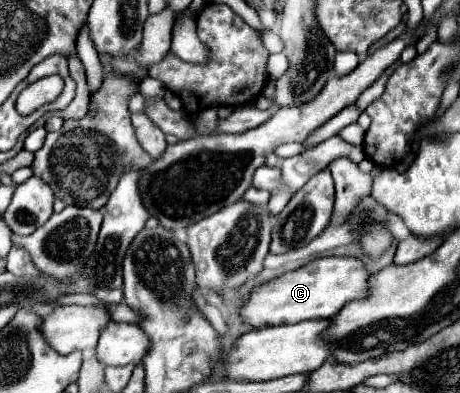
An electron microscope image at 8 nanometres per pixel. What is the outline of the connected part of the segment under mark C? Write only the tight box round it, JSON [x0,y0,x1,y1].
[241,256,369,328]

